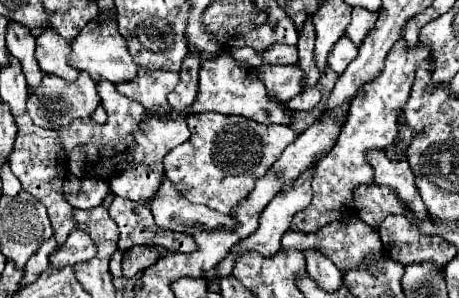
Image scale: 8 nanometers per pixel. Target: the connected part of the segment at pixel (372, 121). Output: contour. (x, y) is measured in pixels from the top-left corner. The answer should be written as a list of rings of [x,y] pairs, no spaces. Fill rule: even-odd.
[[[399,39],[393,45],[379,77],[375,77],[375,81],[367,83],[365,93],[359,95],[351,103],[347,123],[343,125],[343,131],[341,131],[333,151],[327,153],[315,165],[315,175],[311,179],[313,199],[303,211],[299,211],[291,219],[291,225],[289,225],[291,231],[313,233],[331,221],[347,219],[355,213],[355,205],[353,205],[355,187],[373,185],[373,167],[367,161],[367,153],[373,149],[385,151],[389,145],[393,145],[393,141],[397,137],[397,121],[403,111],[403,105],[407,103],[413,79],[415,79],[415,71],[419,67],[419,63],[423,63],[427,57],[429,57],[427,47],[409,49],[403,43],[403,39]]]

